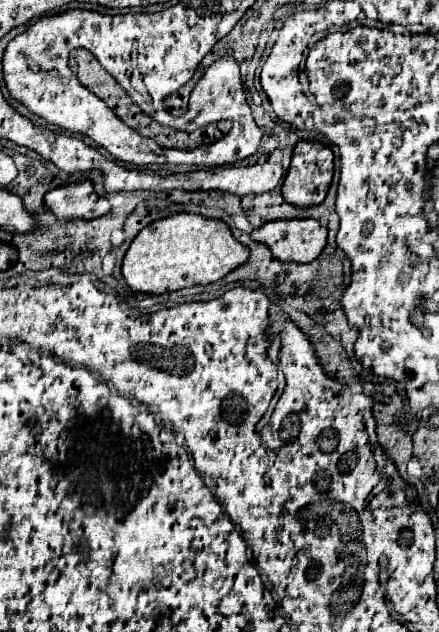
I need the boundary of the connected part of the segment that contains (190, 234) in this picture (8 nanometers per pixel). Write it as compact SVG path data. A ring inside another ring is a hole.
M176 213L146 225L134 237L122 261L122 275L136 293L164 295L184 287L214 283L246 259L248 247L232 237L226 223L202 215Z

